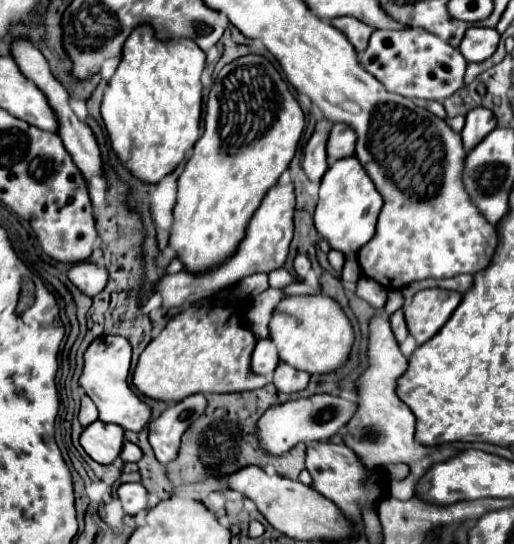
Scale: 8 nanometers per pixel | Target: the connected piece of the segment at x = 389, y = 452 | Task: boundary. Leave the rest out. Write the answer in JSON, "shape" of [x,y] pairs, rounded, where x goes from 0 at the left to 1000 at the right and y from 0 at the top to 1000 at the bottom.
{"shape":[[[726,579],[718,586],[718,631],[714,631],[714,678],[695,697],[695,756],[687,759],[683,774],[663,789],[667,814],[702,840],[706,858],[718,866],[737,862],[753,851],[784,847],[800,855],[798,879],[768,884],[757,893],[761,912],[780,921],[792,921],[805,910],[811,884],[829,869],[831,862],[850,847],[870,847],[901,825],[897,814],[870,814],[854,822],[823,822],[807,811],[807,763],[800,752],[768,726],[772,693],[784,689],[792,678],[792,660],[776,645],[776,634],[761,612],[757,586],[745,579]]]}

